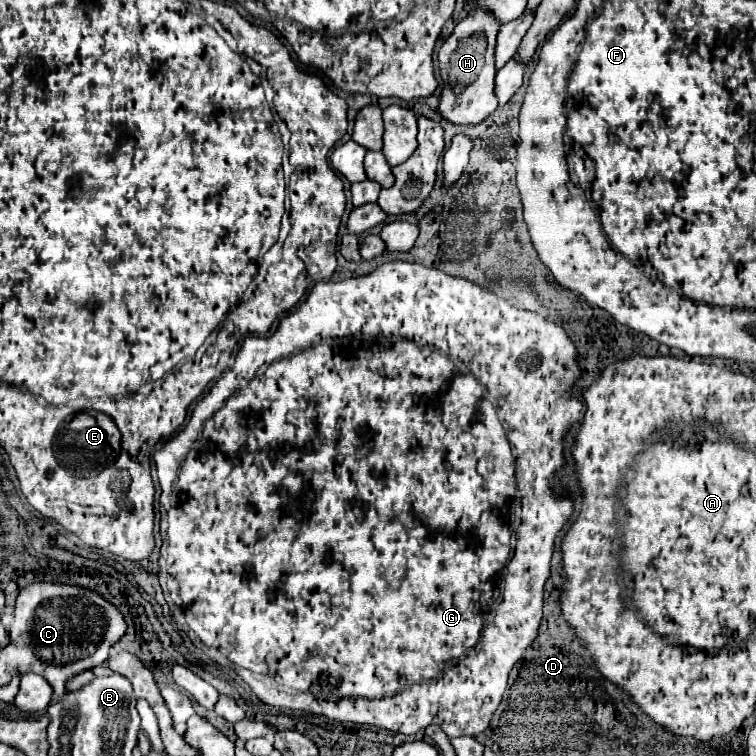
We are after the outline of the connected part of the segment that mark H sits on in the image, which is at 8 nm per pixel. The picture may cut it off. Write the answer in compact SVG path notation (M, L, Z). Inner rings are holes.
M472 9L452 31L452 35L444 41L438 53L438 65L440 65L440 77L444 81L444 91L440 99L440 113L448 121L456 125L464 123L480 123L484 121L496 107L496 95L494 95L494 79L496 79L496 35L500 31L500 25L488 17L488 13L480 13L480 9Z

